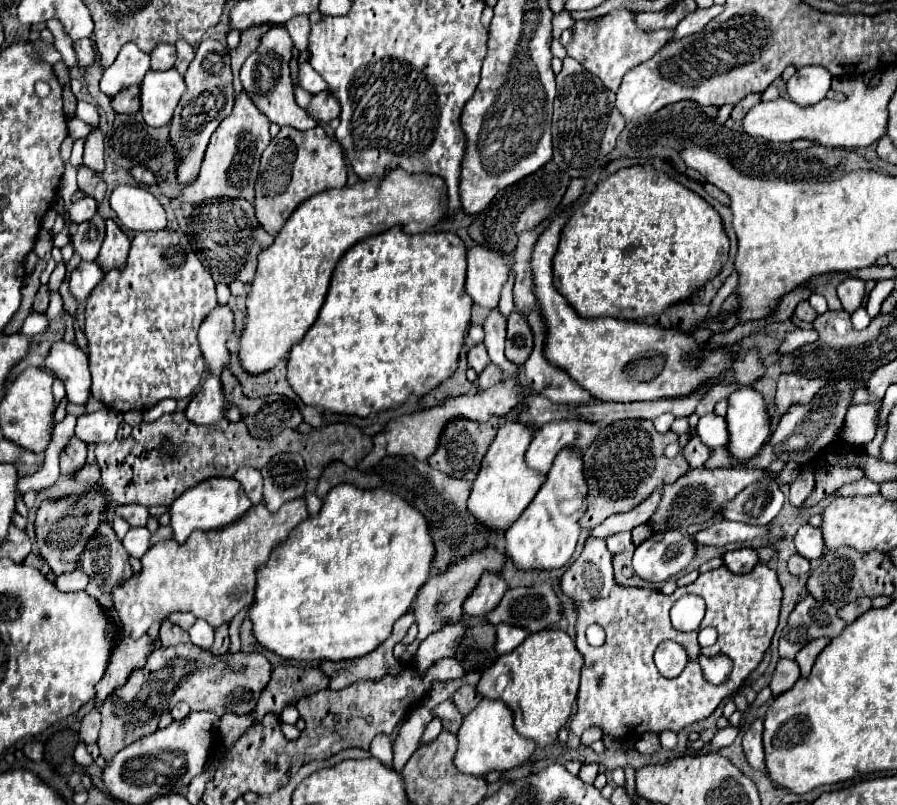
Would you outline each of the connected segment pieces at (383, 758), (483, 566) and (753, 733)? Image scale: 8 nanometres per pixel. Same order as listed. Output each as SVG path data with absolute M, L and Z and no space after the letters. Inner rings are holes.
M409 711L401 717L401 721L399 721L399 725L395 727L393 733L389 733L389 735L377 735L373 739L373 743L371 743L371 755L375 759L379 759L385 767L391 767L391 761L393 761L393 743L395 743L397 735L399 735L401 725L407 721L407 717L409 717Z
M483 549L483 551L477 551L475 555L469 555L467 559L451 565L447 569L447 573L439 575L439 577L431 577L417 593L415 597L415 617L417 617L417 625L419 625L419 633L417 633L417 639L409 645L405 643L397 643L395 645L395 657L403 663L409 663L419 647L419 643L431 635L431 631L439 631L443 625L449 625L449 623L457 623L461 621L461 615L463 615L463 601L465 597L469 595L469 591L473 591L473 585L479 581L481 573L483 571L493 571L493 573L501 573L503 569L503 561L505 561L505 555L495 551L495 549Z
M755 719L745 731L743 731L743 749L747 755L747 761L753 769L759 769L765 773L765 753L763 753L763 719Z

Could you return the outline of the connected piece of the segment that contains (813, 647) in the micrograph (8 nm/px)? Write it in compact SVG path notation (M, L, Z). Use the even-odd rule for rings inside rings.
M827 637L813 639L811 643L807 643L807 645L799 651L799 655L795 657L795 661L797 661L797 663L799 663L799 667L801 667L801 675L803 675L803 677L807 677L807 675L809 675L809 671L811 671L813 663L815 663L815 659L817 659L817 655L825 649L825 645L827 645L829 641L831 641L831 639L827 639Z

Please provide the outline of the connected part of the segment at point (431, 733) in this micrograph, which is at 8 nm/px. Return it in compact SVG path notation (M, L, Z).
M433 719L433 721L427 725L427 729L425 729L423 737L421 737L421 745L435 741L435 737L439 735L439 729L441 729L441 721L439 721L439 719Z

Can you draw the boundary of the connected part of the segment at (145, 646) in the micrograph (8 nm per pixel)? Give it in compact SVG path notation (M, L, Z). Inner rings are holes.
M147 633L141 639L121 637L119 643L113 645L113 653L109 657L109 665L105 669L103 679L97 683L95 701L101 705L117 687L127 683L127 677L131 675L131 669L141 669L147 661L147 657L153 653L153 649L159 645L159 639L151 639Z

